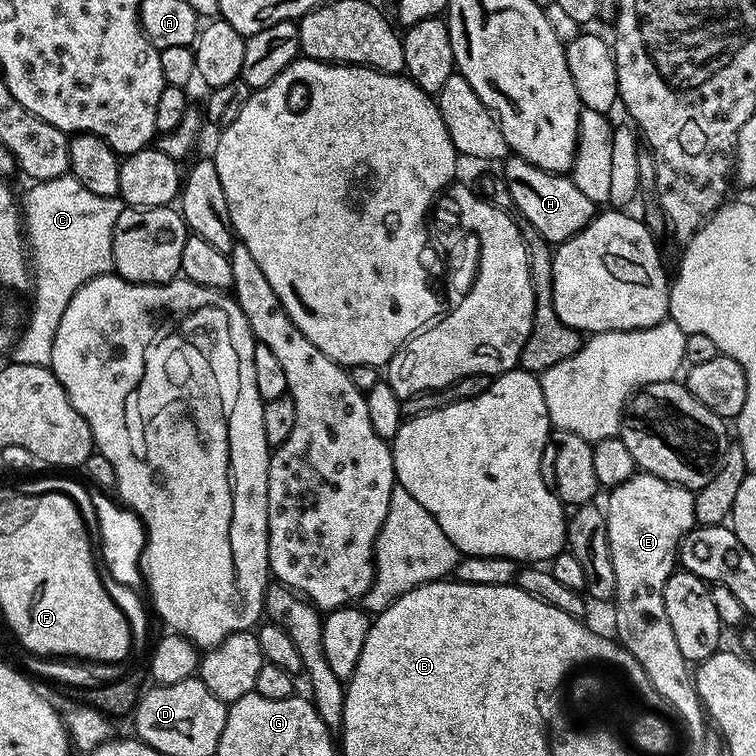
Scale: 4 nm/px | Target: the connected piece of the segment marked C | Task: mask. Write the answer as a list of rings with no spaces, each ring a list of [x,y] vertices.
[[[65,174],[53,180],[41,180],[33,183],[33,187],[22,196],[22,223],[26,237],[26,248],[30,253],[34,291],[30,296],[30,311],[20,333],[19,340],[10,349],[10,360],[13,364],[39,364],[48,366],[52,363],[52,347],[54,334],[58,330],[58,322],[62,322],[62,314],[66,314],[66,306],[70,306],[70,298],[99,276],[109,275],[112,267],[112,243],[114,242],[114,226],[118,222],[118,214],[126,206],[124,201],[115,196],[93,194],[86,190],[82,182],[78,182]]]

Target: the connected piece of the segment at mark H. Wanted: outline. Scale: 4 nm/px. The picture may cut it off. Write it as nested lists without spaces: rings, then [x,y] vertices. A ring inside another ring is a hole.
[[[508,158],[503,161],[502,177],[508,188],[507,199],[516,203],[516,212],[530,218],[534,226],[549,245],[561,244],[578,234],[598,214],[598,205],[590,202],[582,190],[572,181],[571,175],[547,172],[536,168],[530,162],[519,158]]]

